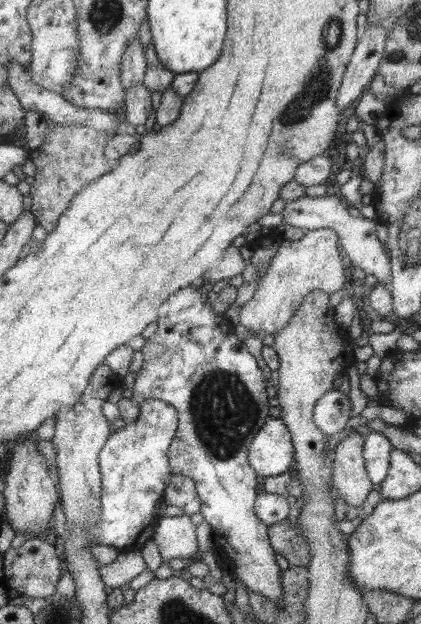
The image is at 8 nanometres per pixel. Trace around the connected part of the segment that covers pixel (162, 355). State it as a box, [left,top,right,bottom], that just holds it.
[117,287,286,608]

